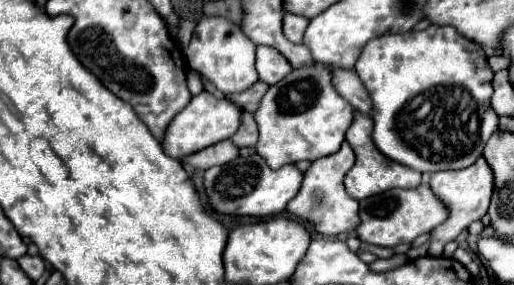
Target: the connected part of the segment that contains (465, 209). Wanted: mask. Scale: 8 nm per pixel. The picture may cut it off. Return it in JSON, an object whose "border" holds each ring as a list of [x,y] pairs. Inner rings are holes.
{"border":[[[479,157],[473,165],[469,165],[469,169],[433,173],[429,185],[435,191],[435,195],[449,207],[449,219],[445,223],[441,223],[437,229],[431,231],[429,253],[439,257],[441,251],[443,251],[443,245],[447,241],[453,241],[463,229],[467,229],[473,221],[483,219],[483,215],[487,213],[489,201],[491,201],[491,195],[493,195],[493,171],[489,169],[487,161],[483,157]]]}

